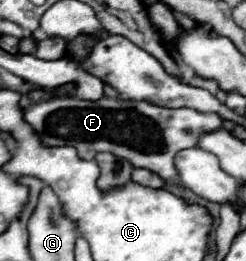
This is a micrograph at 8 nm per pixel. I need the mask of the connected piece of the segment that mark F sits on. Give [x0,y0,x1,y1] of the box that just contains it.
[24,96,224,180]

